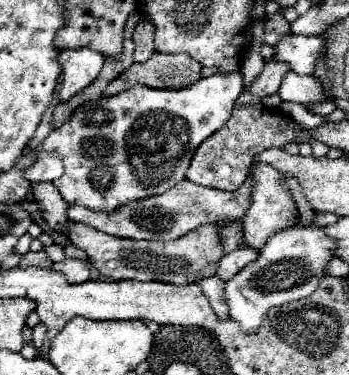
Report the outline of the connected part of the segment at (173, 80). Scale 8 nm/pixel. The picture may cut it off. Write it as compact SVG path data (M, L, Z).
M154 53L146 63L134 63L128 71L124 71L124 75L120 75L120 79L114 79L104 89L104 97L128 91L138 83L152 89L184 89L190 83L196 83L202 77L200 73L202 65L186 53Z

